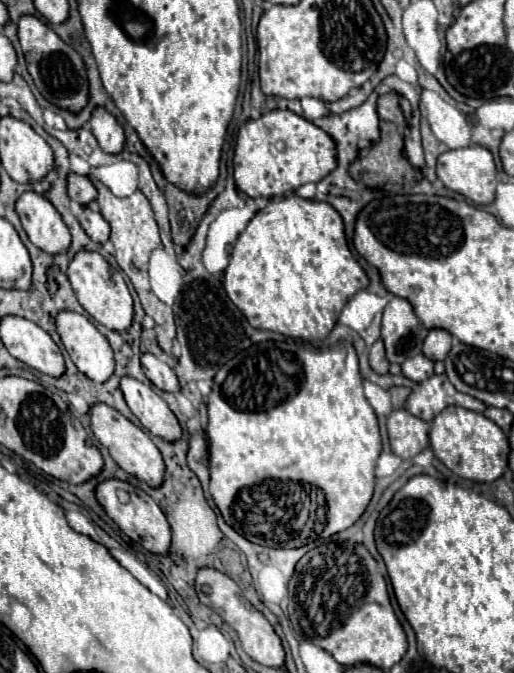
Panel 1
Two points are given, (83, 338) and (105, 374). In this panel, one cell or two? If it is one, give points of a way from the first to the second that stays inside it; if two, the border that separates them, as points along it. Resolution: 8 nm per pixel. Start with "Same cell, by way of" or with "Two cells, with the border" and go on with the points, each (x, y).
Same cell, by way of (93, 356)

